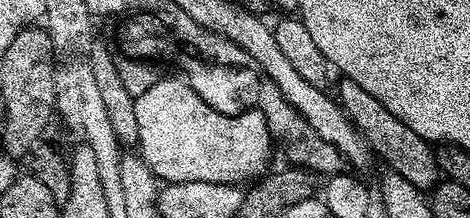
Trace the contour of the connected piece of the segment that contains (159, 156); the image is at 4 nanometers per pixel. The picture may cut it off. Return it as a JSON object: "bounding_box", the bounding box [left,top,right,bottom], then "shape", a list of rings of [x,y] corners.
{"bounding_box":[134,80,272,184],"shape":[[[160,80],[134,99],[137,149],[159,180],[172,182],[229,182],[246,184],[267,169],[272,143],[268,124],[255,108],[242,115],[221,115],[201,99],[185,81]]]}

